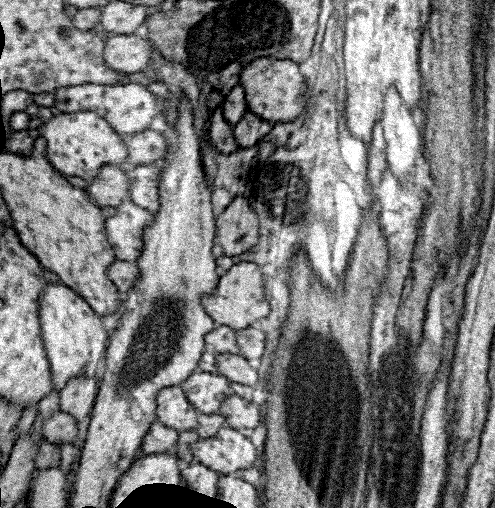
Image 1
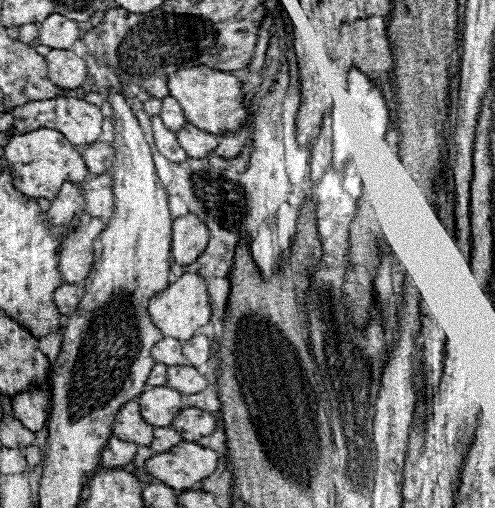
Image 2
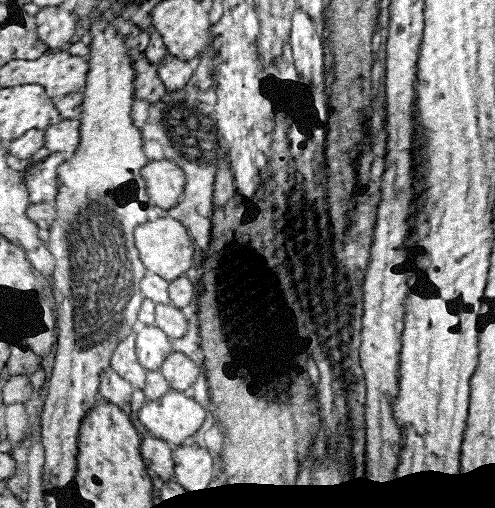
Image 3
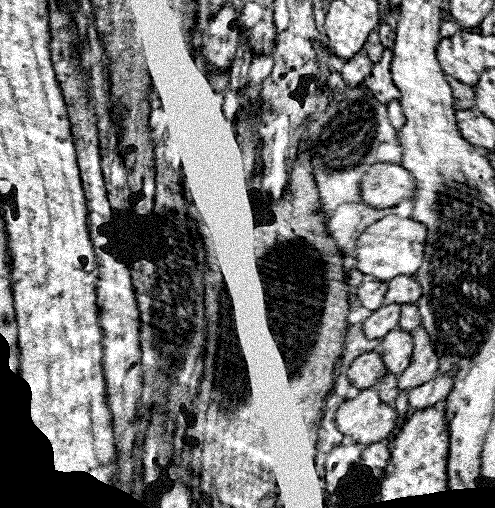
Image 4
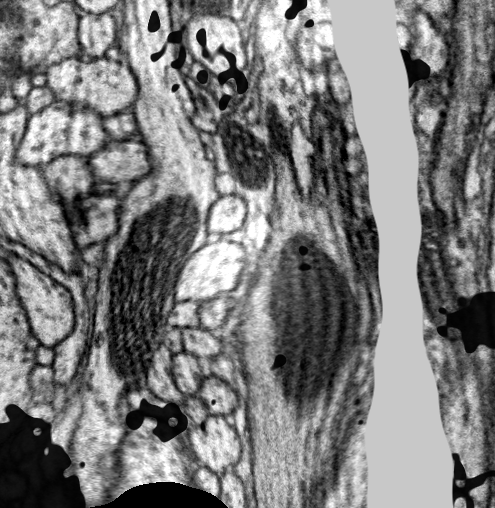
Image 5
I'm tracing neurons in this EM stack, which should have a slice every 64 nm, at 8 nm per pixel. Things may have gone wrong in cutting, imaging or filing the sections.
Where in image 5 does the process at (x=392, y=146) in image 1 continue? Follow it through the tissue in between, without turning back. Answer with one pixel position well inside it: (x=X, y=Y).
(x=430, y=51)

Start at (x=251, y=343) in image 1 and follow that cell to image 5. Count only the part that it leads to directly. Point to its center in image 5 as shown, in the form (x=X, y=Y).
(x=212, y=312)

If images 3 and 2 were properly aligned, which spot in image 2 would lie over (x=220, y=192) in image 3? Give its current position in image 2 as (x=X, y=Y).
(x=238, y=251)

